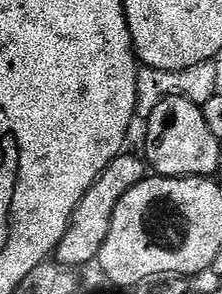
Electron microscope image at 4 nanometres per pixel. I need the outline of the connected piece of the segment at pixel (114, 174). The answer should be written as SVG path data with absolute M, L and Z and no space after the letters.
M137 155L117 156L114 163L84 194L84 198L80 198L70 219L68 230L58 243L56 260L68 268L77 270L83 269L84 264L93 265L104 246L104 238L108 238L108 230L112 230L112 214L116 214L116 206L120 202L120 198L124 198L124 194L129 190L131 184L147 179L147 176L147 165Z

